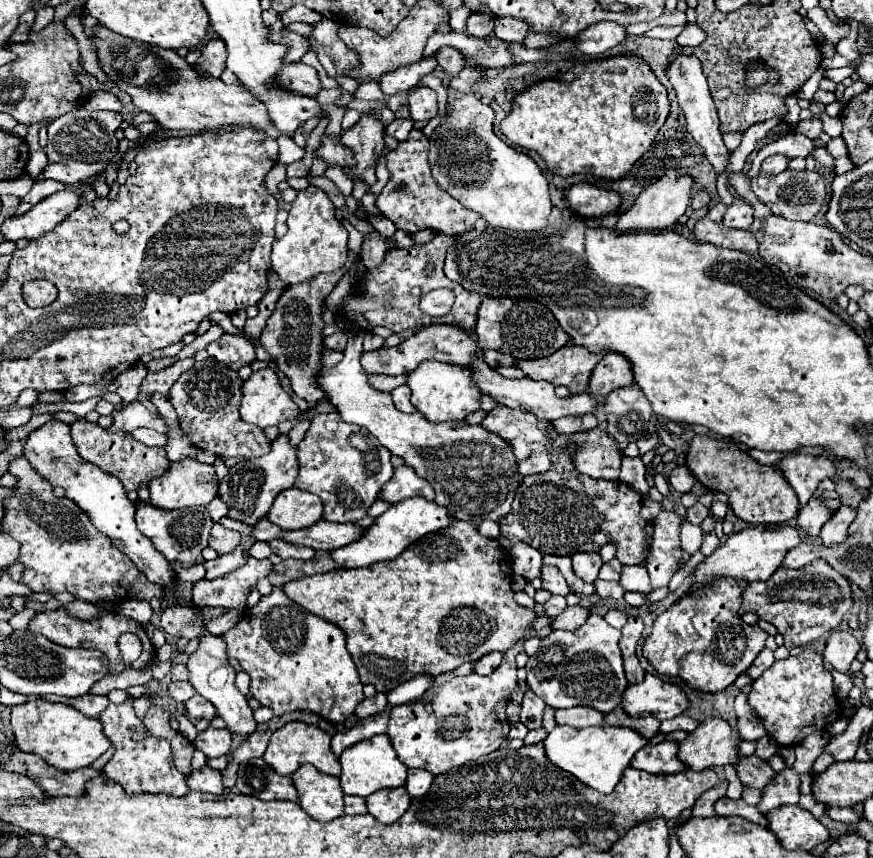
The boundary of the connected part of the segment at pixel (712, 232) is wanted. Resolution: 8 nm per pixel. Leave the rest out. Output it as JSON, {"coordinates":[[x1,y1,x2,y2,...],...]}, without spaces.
{"coordinates":[[716,203,706,217,696,221,694,227,694,237,702,243,712,243,716,247,728,247,728,249,738,249,746,253,756,253,758,243,752,237,750,231,740,231,740,229,728,229,722,223,722,217,726,213,724,203]]}

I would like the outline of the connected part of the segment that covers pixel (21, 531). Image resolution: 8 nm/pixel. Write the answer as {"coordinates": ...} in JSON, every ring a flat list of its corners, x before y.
{"coordinates":[[22,457,10,463,10,473,20,477,16,495,6,501,6,517,2,531,20,543,18,561,24,565,22,583,34,593,72,593,76,599,86,603,100,601,122,601,122,599,164,599,166,589,160,583,152,583,146,575,128,559,112,541,98,531,90,517,76,507,74,501,52,495,52,487,40,481,38,473,30,469]]}

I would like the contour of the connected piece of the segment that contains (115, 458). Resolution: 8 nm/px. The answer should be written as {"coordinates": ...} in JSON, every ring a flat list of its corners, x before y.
{"coordinates":[[78,417,74,423,70,423,70,433,72,433,72,439,76,443,78,455,84,461,90,461,90,463,98,465,100,469,118,477,126,491,132,491,132,489,138,491,140,487,146,487,152,479,162,477,170,467,170,459,166,457,164,447,146,447,122,431,106,433,102,427,88,423,84,417]]}

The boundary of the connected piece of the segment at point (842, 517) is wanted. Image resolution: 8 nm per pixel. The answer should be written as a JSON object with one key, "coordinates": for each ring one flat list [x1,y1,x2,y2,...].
{"coordinates":[[842,505,842,509,838,513,834,513,832,519,820,531,820,539,824,541,824,545,832,547,832,545,838,545,840,541,844,543,848,539,848,527,854,521,854,517,856,517,856,511]]}

